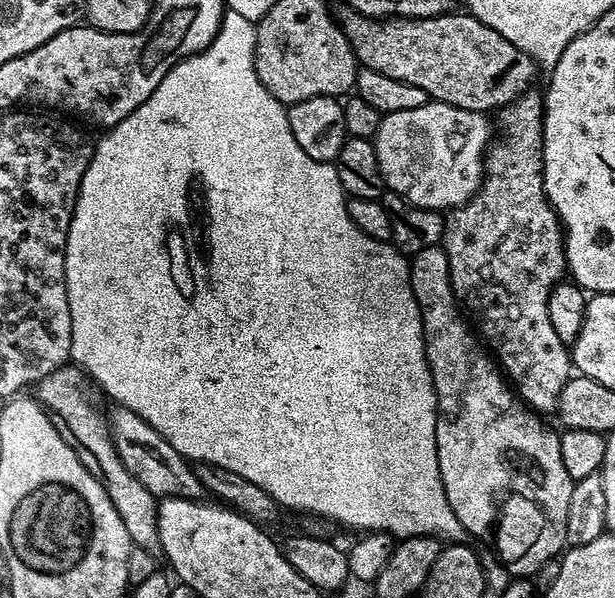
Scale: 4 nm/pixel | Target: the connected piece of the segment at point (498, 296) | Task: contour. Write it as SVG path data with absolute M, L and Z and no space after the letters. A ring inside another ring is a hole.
M536 89L527 91L525 95L519 95L512 103L507 103L506 106L499 108L496 117L494 123L498 128L498 138L486 152L484 182L481 183L474 198L463 203L461 207L454 207L447 212L442 246L450 261L450 281L452 282L452 292L456 294L456 302L469 316L471 316L470 314L477 315L475 326L478 331L478 326L480 326L479 334L482 336L483 342L487 344L491 354L498 360L499 366L510 380L516 394L537 413L555 412L560 405L562 389L566 389L568 380L573 378L574 368L569 344L563 343L558 337L558 333L554 333L554 325L550 325L550 309L548 308L550 293L555 289L556 284L565 278L568 262L564 256L564 229L560 226L560 218L550 205L544 188L544 96Z

